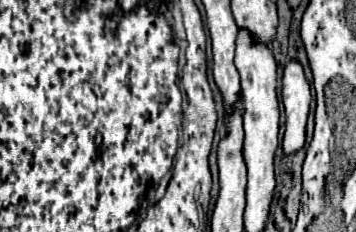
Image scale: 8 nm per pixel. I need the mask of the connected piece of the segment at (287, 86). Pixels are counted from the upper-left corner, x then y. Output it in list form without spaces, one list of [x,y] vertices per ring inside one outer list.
[[[288,61],[282,77],[282,103],[286,113],[286,127],[282,139],[284,155],[300,151],[306,143],[306,121],[310,111],[310,85],[298,61]]]

